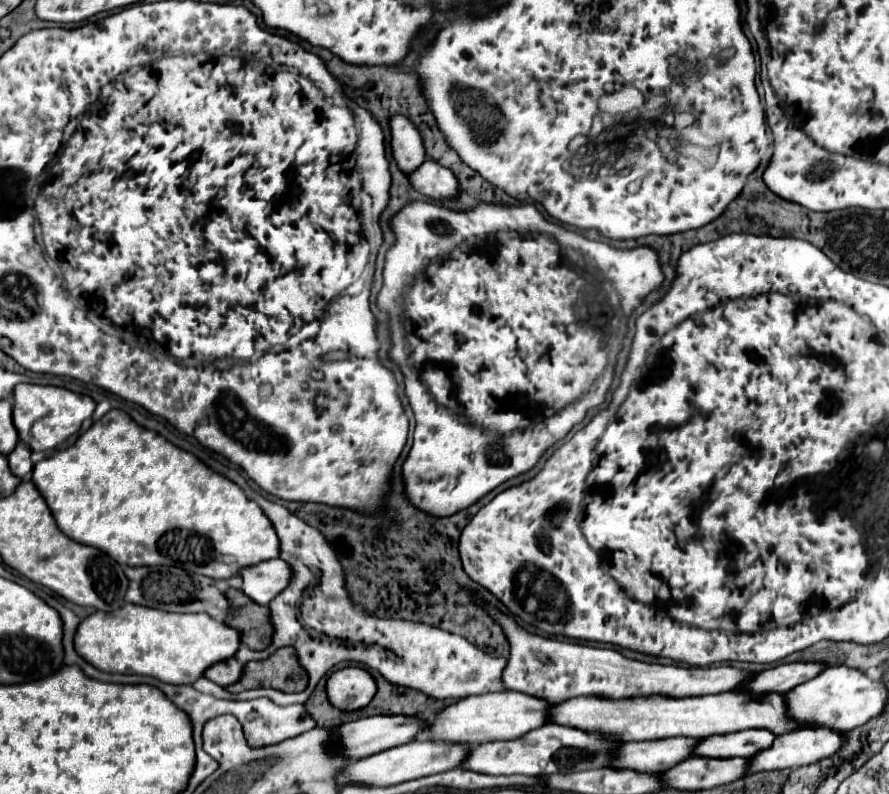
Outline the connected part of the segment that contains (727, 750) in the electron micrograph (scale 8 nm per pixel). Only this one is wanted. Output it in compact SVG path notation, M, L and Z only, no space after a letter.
M742 730L736 734L722 734L700 740L692 756L700 758L750 758L758 750L772 746L774 734L768 730Z

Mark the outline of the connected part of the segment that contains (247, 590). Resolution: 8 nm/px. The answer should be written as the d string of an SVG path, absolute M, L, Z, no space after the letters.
M266 560L254 566L246 566L240 570L242 576L242 592L254 602L266 606L280 590L284 590L292 578L292 568L280 560Z

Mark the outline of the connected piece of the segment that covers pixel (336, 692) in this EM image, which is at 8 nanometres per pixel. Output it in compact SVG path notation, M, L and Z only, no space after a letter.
M344 668L336 670L328 678L326 694L334 708L342 712L354 712L370 704L376 694L376 682L362 668Z

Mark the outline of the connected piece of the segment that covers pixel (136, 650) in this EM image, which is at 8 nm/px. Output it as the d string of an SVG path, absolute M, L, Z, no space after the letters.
M124 604L120 610L94 612L84 618L76 630L74 646L84 660L102 672L144 674L162 682L194 684L208 666L236 654L240 634L206 614L172 614Z

